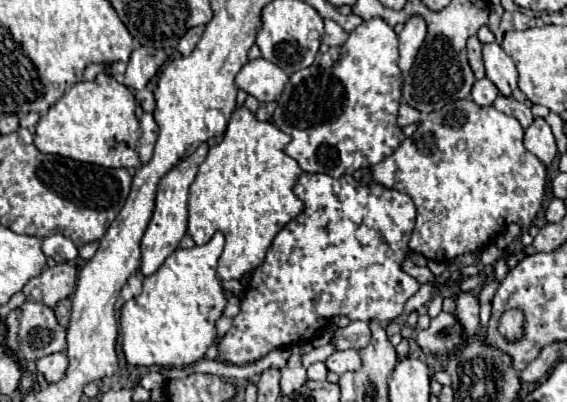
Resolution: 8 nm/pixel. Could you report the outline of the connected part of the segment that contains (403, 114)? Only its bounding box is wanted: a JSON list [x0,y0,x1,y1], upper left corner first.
[398,104,420,128]

